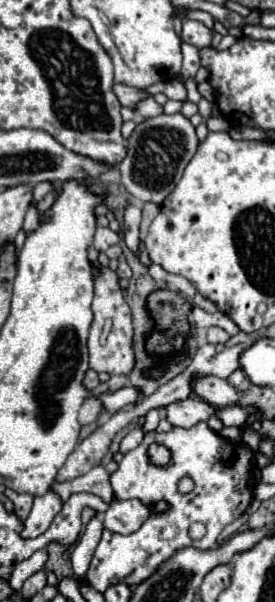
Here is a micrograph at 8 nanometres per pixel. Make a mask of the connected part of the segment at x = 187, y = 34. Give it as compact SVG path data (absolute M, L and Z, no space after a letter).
M186 19L184 21L184 29L182 29L182 41L194 45L194 47L208 47L212 43L214 31L208 29L204 23L200 21L192 21Z

